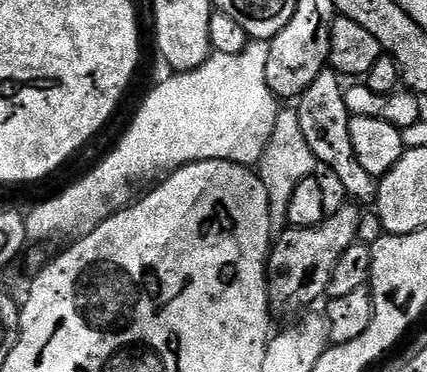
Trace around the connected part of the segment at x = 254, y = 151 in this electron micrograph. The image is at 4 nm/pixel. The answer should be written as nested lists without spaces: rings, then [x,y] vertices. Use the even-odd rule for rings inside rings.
[[[251,40],[248,41],[245,52],[237,52],[237,56],[212,53],[211,57],[197,68],[172,73],[172,78],[157,83],[144,96],[139,111],[132,116],[127,131],[119,138],[119,143],[84,178],[77,179],[60,194],[55,194],[52,198],[37,203],[31,211],[26,211],[28,239],[32,243],[47,242],[50,238],[63,238],[71,233],[74,235],[92,220],[98,219],[108,209],[106,206],[122,190],[130,188],[131,182],[151,178],[154,174],[162,175],[181,166],[188,166],[191,162],[225,160],[236,162],[239,166],[254,167],[273,136],[281,109],[280,99],[276,98],[269,88],[269,80],[265,80],[265,63],[268,60],[268,43],[263,40]]]

